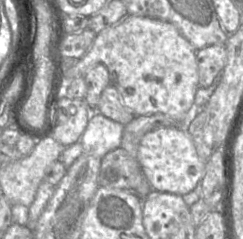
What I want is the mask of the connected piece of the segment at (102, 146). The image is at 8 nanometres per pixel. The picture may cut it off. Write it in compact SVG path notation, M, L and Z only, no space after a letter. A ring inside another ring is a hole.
M101 113L95 114L86 126L80 143L83 152L102 159L108 152L121 147L124 125Z

